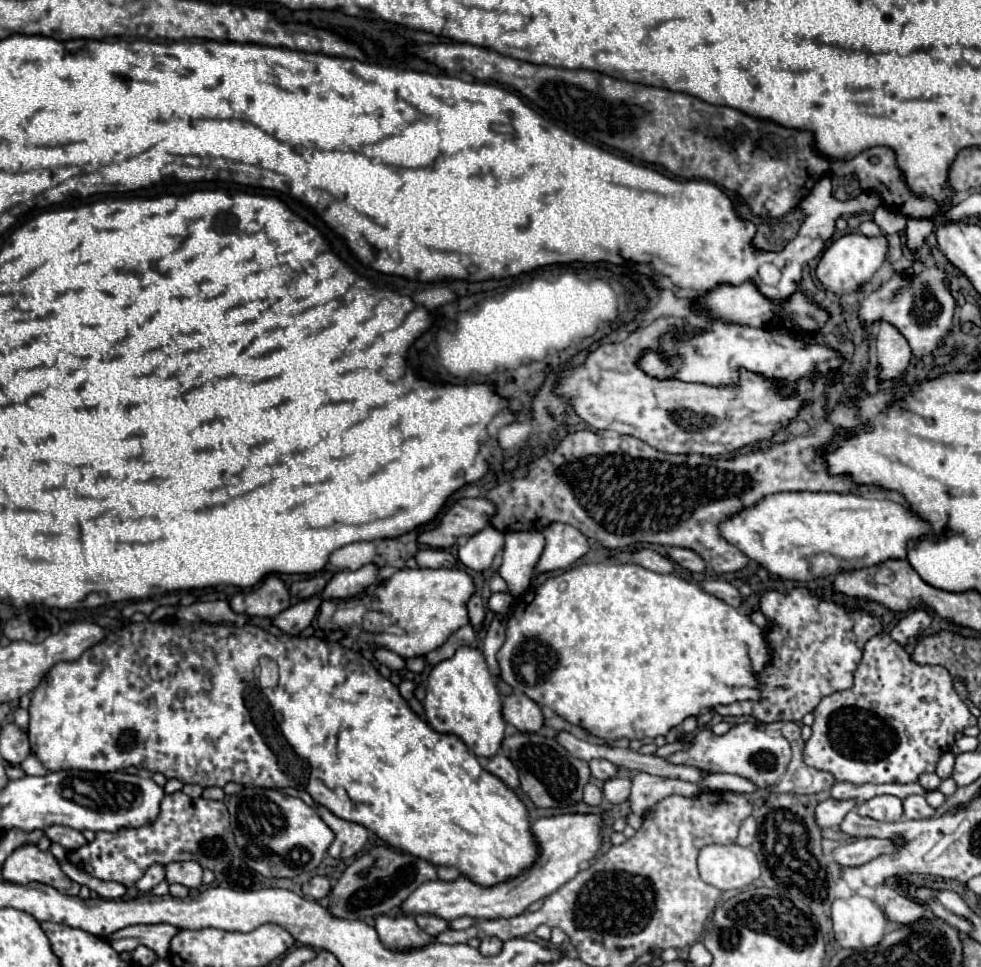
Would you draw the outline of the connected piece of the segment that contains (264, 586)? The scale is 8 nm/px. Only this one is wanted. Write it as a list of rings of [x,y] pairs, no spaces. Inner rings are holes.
[[[267,577],[257,589],[231,597],[229,605],[247,617],[275,617],[289,607],[289,591],[279,577]]]

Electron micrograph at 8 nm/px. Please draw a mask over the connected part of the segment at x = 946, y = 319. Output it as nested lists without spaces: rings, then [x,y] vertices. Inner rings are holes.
[[[929,269],[913,279],[903,277],[901,273],[895,273],[891,281],[881,285],[877,291],[871,291],[859,307],[859,319],[863,323],[877,323],[881,319],[893,323],[909,341],[909,345],[915,349],[915,359],[923,359],[925,355],[933,353],[945,339],[945,335],[953,327],[953,313],[955,313],[955,301],[945,285],[945,271],[941,269]]]

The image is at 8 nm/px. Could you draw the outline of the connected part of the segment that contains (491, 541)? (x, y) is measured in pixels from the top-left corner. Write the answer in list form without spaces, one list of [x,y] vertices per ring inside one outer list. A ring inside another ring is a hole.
[[[487,527],[477,535],[469,537],[459,547],[459,561],[475,571],[485,571],[491,567],[493,557],[501,549],[503,549],[503,533],[497,531],[495,527]]]

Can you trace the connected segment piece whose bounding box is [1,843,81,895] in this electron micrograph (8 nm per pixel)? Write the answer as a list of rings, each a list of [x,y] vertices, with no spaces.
[[[25,843],[17,847],[3,863],[1,875],[11,883],[31,883],[39,881],[51,885],[67,895],[77,895],[81,885],[71,881],[63,871],[51,851],[41,851],[35,843]]]

